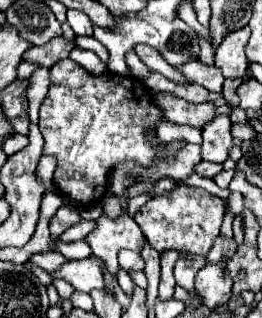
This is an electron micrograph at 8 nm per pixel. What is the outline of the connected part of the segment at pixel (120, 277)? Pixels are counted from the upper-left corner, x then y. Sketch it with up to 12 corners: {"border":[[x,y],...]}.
{"border":[[118,270],[117,281],[127,295],[135,284],[126,271]]}

